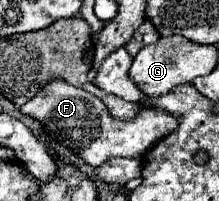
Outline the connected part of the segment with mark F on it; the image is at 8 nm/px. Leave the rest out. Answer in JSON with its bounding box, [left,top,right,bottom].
[20,80,178,166]

